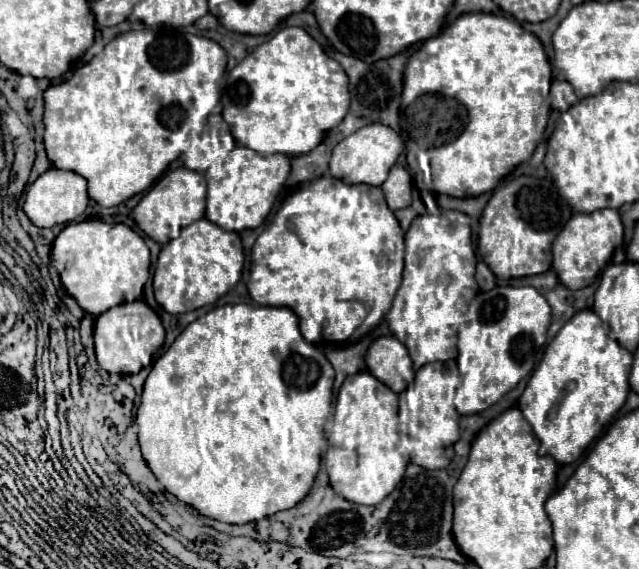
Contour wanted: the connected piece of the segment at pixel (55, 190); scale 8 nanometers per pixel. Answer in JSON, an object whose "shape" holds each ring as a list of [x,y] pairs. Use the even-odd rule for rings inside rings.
{"shape":[[[51,167],[41,177],[37,177],[37,181],[25,193],[23,211],[33,221],[33,225],[53,227],[53,225],[61,225],[61,223],[69,223],[77,219],[85,211],[87,203],[89,203],[87,181],[73,171],[61,171],[61,169]]]}

